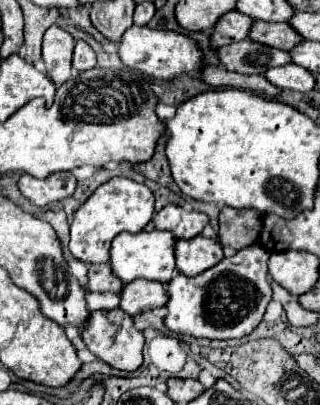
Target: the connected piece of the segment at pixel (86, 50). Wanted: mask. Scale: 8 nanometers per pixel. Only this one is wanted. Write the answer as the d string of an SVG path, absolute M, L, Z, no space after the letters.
M76 41L74 45L74 57L72 57L72 65L80 71L88 71L96 67L96 55L92 51L92 47L86 41Z

